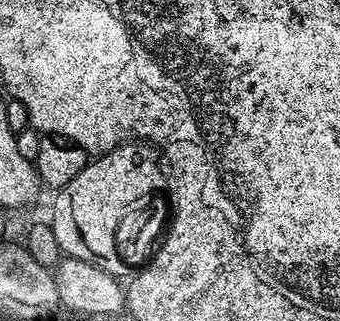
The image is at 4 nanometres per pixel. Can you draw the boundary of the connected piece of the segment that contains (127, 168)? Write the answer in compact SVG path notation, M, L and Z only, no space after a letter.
M137 140L124 142L106 154L94 157L91 165L85 166L71 184L56 191L51 225L62 255L95 264L118 280L130 277L125 266L117 262L117 254L113 254L113 226L117 226L121 214L133 210L153 186L163 186L162 175L156 174L156 164L145 160L137 155Z

